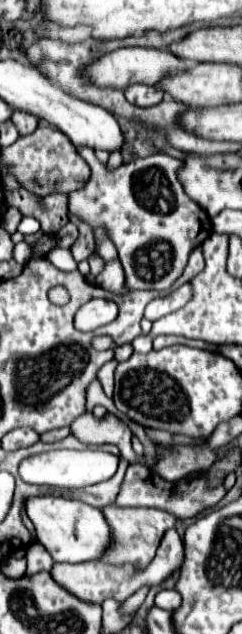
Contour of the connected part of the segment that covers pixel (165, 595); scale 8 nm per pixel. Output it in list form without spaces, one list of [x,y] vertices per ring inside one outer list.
[[[161,590],[155,596],[155,606],[173,612],[173,610],[177,610],[181,606],[181,600],[173,600],[173,590]]]

